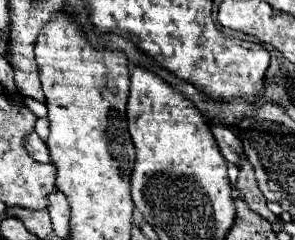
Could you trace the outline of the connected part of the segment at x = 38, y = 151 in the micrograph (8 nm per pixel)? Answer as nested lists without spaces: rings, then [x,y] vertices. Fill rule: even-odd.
[[[29,132],[25,136],[25,150],[29,152],[29,156],[37,162],[49,162],[51,156],[49,156],[49,150],[47,146],[43,144],[43,140],[37,136],[37,132]]]

